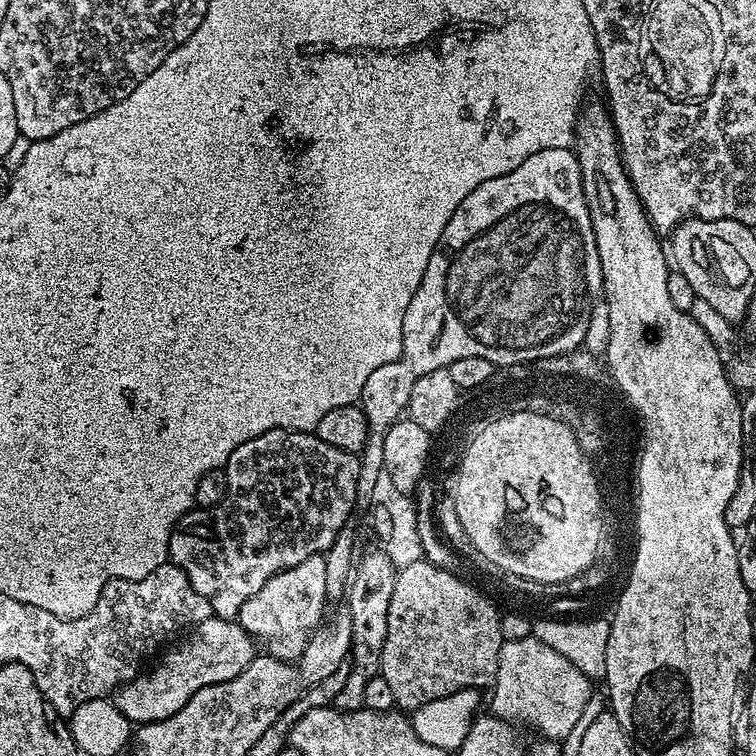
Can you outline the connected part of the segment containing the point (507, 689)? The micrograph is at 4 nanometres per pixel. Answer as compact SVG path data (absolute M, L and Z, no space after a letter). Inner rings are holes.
M533 635L522 639L505 640L500 647L499 670L492 684L494 698L489 709L497 719L505 722L513 722L512 720L520 718L528 720L538 726L545 739L556 742L563 740L562 738L573 731L574 734L585 719L584 714L592 698L592 684L591 677L582 672L578 666Z

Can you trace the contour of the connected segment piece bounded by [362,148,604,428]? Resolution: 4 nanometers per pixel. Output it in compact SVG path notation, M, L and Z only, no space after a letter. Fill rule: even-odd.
M551 148L538 150L538 154L530 154L522 166L514 166L510 174L502 174L498 178L490 178L490 182L482 182L478 190L466 194L462 198L462 206L454 210L454 218L446 222L446 230L442 230L442 238L430 254L430 266L426 266L426 274L414 294L410 298L410 306L406 306L406 318L402 318L402 346L404 354L401 359L390 362L386 366L378 366L370 378L366 378L362 407L368 426L374 426L371 420L388 420L387 428L405 415L410 402L410 390L414 390L414 382L422 374L430 374L430 370L448 368L458 358L486 358L486 362L497 366L528 366L533 362L548 362L551 356L564 356L567 352L579 349L586 338L586 330L590 326L590 314L597 300L601 299L604 290L602 278L602 262L598 258L598 242L595 228L592 225L591 212L588 209L587 196L584 193L584 182L580 160L572 148Z

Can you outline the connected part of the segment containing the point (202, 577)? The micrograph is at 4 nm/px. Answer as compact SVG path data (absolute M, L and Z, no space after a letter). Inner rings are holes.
M275 428L266 434L258 434L258 438L250 438L250 442L242 442L242 446L238 446L238 450L230 454L226 465L228 492L221 504L217 504L214 508L197 507L180 519L172 532L168 547L171 563L177 564L190 578L198 594L202 594L210 602L213 617L236 620L242 610L242 602L254 598L254 594L258 594L258 590L262 590L262 586L266 586L266 582L274 578L274 574L282 570L290 570L290 566L298 566L298 562L306 562L306 558L319 556L328 551L339 531L349 523L348 515L351 514L352 508L357 507L356 487L358 486L359 469L359 459L353 453L342 450L338 446L330 446L330 442L322 442L312 432L289 432L286 428Z

